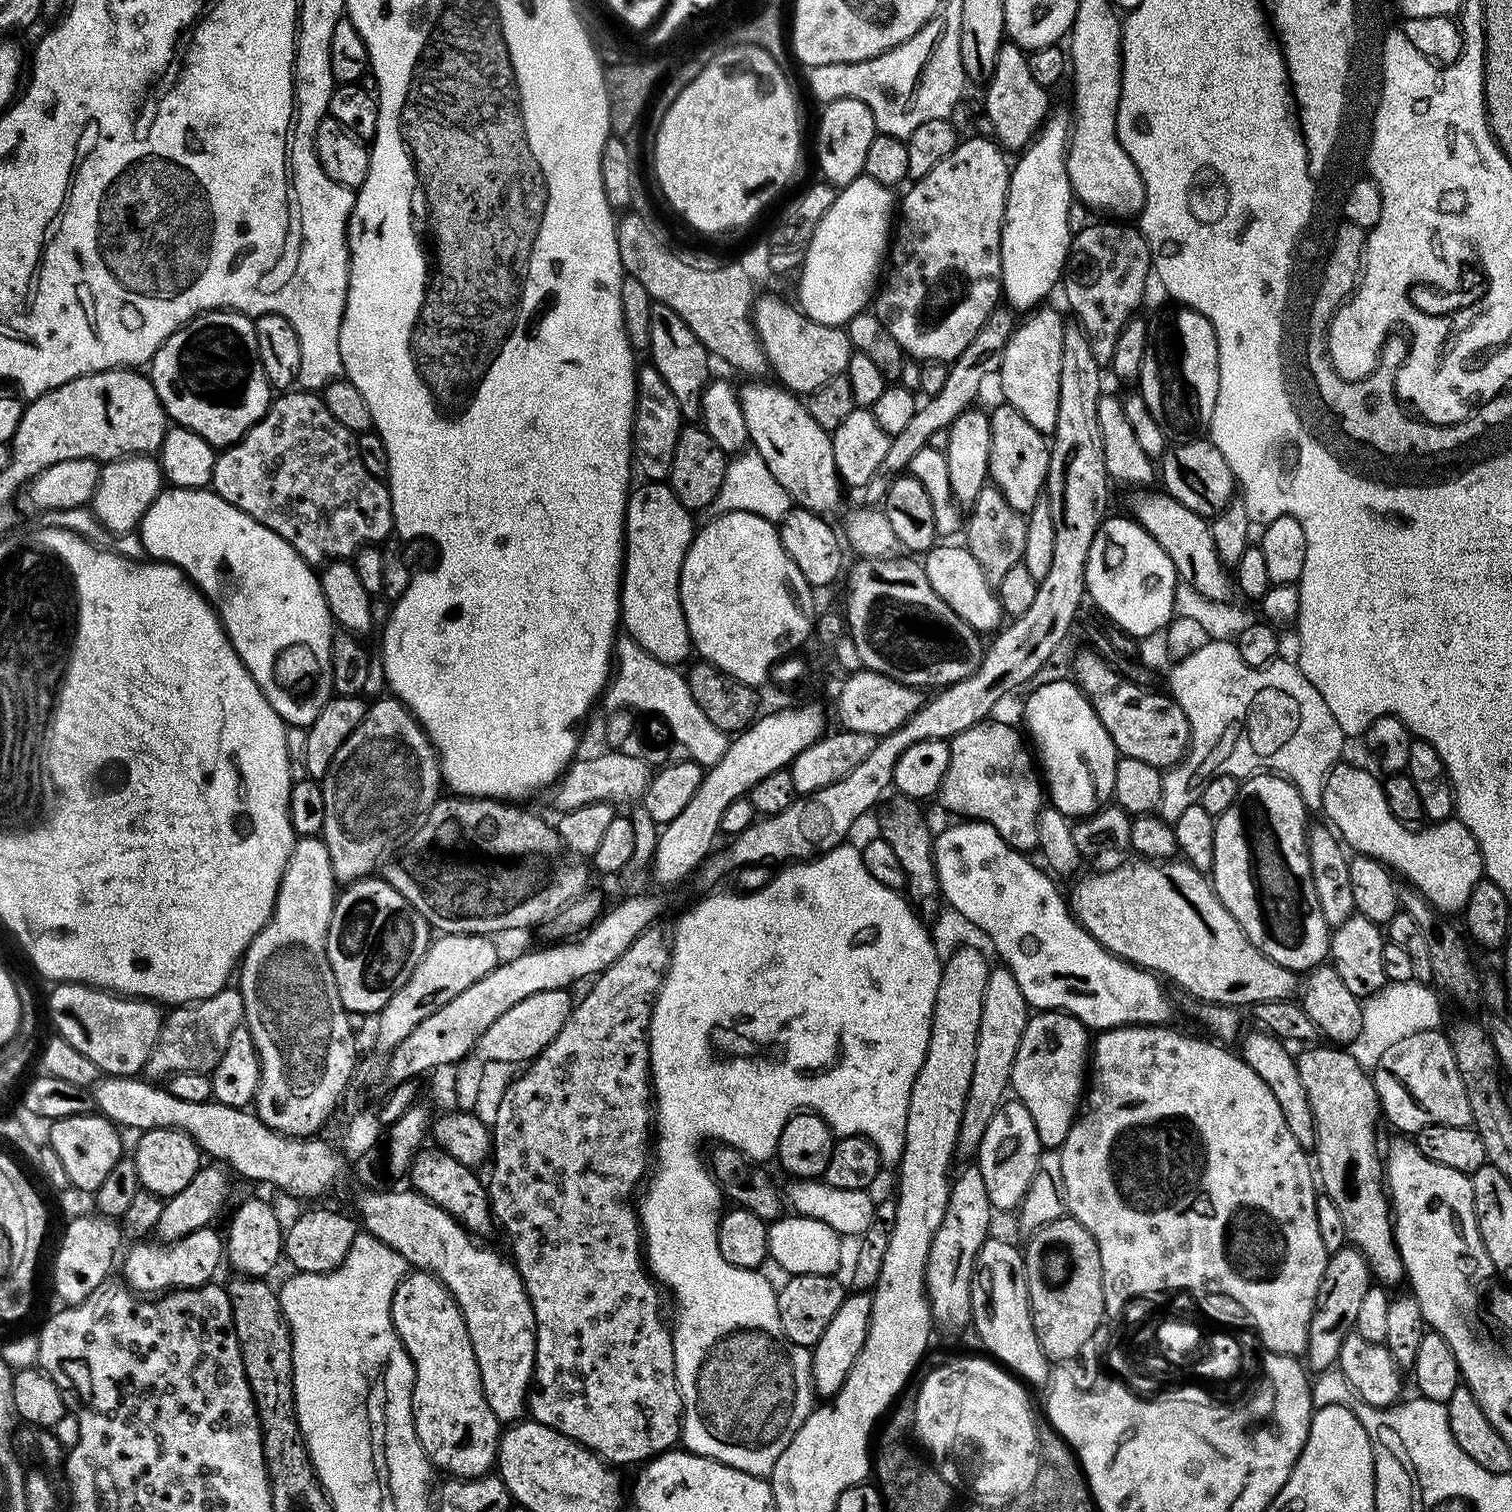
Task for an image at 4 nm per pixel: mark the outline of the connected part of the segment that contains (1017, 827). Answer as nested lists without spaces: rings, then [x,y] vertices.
[[[989,718],[951,737],[950,762],[940,783],[938,801],[956,815],[953,817],[982,820],[994,826],[1009,848],[1028,854],[1031,848],[1040,847],[1038,818],[1046,807],[1046,788],[1025,737],[996,719]]]

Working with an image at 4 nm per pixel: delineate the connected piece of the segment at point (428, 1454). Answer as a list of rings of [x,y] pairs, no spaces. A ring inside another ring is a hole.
[[[419,1270],[409,1271],[404,1281],[394,1290],[392,1325],[402,1346],[410,1354],[416,1371],[412,1391],[412,1417],[427,1463],[431,1464],[433,1469],[440,1471],[441,1468],[442,1471],[448,1472],[444,1474],[461,1480],[489,1475],[498,1460],[502,1421],[494,1414],[494,1410],[490,1410],[490,1402],[486,1402],[478,1362],[474,1358],[474,1346],[470,1342],[470,1330],[466,1326],[458,1302],[435,1274]]]

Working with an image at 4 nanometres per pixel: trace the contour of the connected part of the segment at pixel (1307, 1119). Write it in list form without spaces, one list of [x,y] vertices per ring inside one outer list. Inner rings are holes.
[[[1267,1030],[1257,1031],[1243,1033],[1239,1041],[1241,1044],[1240,1048],[1238,1047],[1238,1055],[1244,1059],[1246,1066],[1254,1070],[1254,1074],[1258,1074],[1258,1078],[1262,1078],[1262,1082],[1266,1082],[1266,1086],[1270,1086],[1270,1094],[1278,1098],[1278,1106],[1282,1109],[1282,1118],[1286,1118],[1286,1127],[1290,1130],[1290,1134],[1294,1134],[1295,1140],[1305,1150],[1315,1149],[1314,1114],[1310,1110],[1310,1098],[1306,1098],[1306,1086],[1302,1086],[1302,1078],[1298,1075],[1296,1056],[1291,1052],[1292,1048],[1279,1037],[1273,1036]]]

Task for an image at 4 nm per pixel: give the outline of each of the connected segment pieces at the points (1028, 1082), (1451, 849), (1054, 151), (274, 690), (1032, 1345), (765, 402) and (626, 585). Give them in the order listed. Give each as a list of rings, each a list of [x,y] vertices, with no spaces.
[[[1047,1010],[1037,1011],[1035,1014],[1029,1015],[1028,1025],[1022,1034],[1022,1042],[1018,1046],[1018,1054],[1014,1058],[1014,1066],[1012,1067],[1012,1083],[1010,1085],[1011,1091],[1016,1091],[1016,1096],[1023,1108],[1029,1111],[1030,1118],[1034,1122],[1034,1130],[1037,1131],[1038,1138],[1041,1145],[1048,1150],[1059,1149],[1062,1142],[1066,1142],[1066,1134],[1070,1134],[1070,1126],[1076,1121],[1078,1109],[1082,1104],[1082,1093],[1086,1088],[1086,1065],[1090,1060],[1090,1032],[1085,1028],[1081,1020],[1075,1020],[1074,1017],[1069,1016],[1067,1012],[1050,1012]]]
[[[1338,762],[1328,773],[1328,779],[1324,782],[1324,801],[1321,804],[1321,813],[1328,817],[1327,821],[1335,828],[1341,841],[1355,853],[1373,857],[1399,877],[1403,876],[1411,887],[1417,888],[1426,897],[1436,910],[1446,916],[1454,916],[1461,913],[1466,902],[1469,901],[1470,893],[1474,886],[1483,879],[1484,863],[1482,862],[1481,850],[1478,849],[1477,840],[1470,830],[1467,830],[1462,821],[1454,816],[1447,820],[1435,821],[1418,829],[1404,824],[1403,821],[1394,817],[1393,811],[1386,802],[1384,785],[1381,777],[1359,768],[1356,764],[1344,764]]]
[[[1053,111],[1044,121],[1032,143],[1019,153],[1020,161],[1013,163],[1008,177],[1008,197],[1004,207],[1004,225],[1000,235],[1000,279],[1002,296],[1013,309],[1032,310],[1043,305],[1052,291],[1057,291],[1068,263],[1068,250],[1073,234],[1067,226],[1067,210],[1074,201],[1073,190],[1067,174],[1069,139],[1072,120],[1069,113]]]
[[[169,487],[167,490],[161,491],[160,497],[154,501],[150,506],[150,510],[146,510],[146,514],[140,519],[139,532],[140,544],[152,555],[149,557],[153,561],[173,564],[175,568],[181,568],[185,576],[200,589],[200,593],[215,608],[220,623],[224,625],[224,633],[230,638],[238,658],[242,658],[246,670],[254,678],[254,682],[262,690],[262,694],[268,699],[270,706],[274,706],[277,714],[284,719],[285,725],[296,730],[307,730],[314,720],[318,718],[319,712],[326,706],[328,700],[331,700],[334,696],[332,691],[332,667],[330,666],[334,621],[330,610],[326,606],[326,598],[320,589],[320,578],[314,571],[313,565],[307,564],[298,554],[298,550],[294,550],[294,546],[290,546],[290,542],[286,542],[278,534],[274,534],[274,530],[262,526],[242,510],[230,506],[230,502],[226,502],[215,492],[203,488]]]
[[[989,1238],[982,1246],[982,1250],[978,1250],[978,1258],[976,1259],[976,1271],[972,1277],[972,1318],[971,1323],[976,1324],[976,1332],[980,1335],[982,1343],[988,1347],[987,1355],[995,1358],[1009,1372],[1015,1374],[1025,1385],[1033,1386],[1032,1384],[1047,1385],[1050,1379],[1050,1361],[1047,1354],[1042,1350],[1042,1346],[1038,1342],[1038,1334],[1034,1334],[1034,1322],[1032,1321],[1032,1311],[1030,1310],[1030,1298],[1028,1297],[1028,1283],[1026,1282],[1026,1274],[1024,1273],[1024,1254],[1019,1247],[1015,1248],[1008,1240],[996,1240]]]
[[[752,378],[744,382],[748,384],[741,383],[738,388],[742,414],[746,414],[746,430],[751,447],[762,458],[762,462],[766,462],[770,474],[778,478],[778,486],[790,493],[799,507],[827,517],[828,512],[839,506],[840,488],[842,489],[840,475],[834,466],[834,446],[830,432],[818,426],[808,413],[807,403],[799,395],[789,392],[779,383],[763,384],[764,382],[763,379]]]
[[[644,482],[641,483],[641,488],[633,487],[631,489],[630,495],[628,497],[628,505],[626,506],[626,510],[624,511],[624,570],[620,577],[620,624],[622,625],[623,631],[627,633],[627,635],[632,637],[634,642],[638,642],[638,646],[642,646],[642,650],[646,650],[646,654],[650,654],[654,658],[658,658],[658,662],[662,662],[663,664],[670,664],[673,666],[680,666],[680,663],[683,662],[684,659],[687,658],[688,655],[693,655],[694,649],[692,647],[692,639],[690,638],[690,630],[686,626],[686,614],[682,610],[682,602],[680,601],[680,575],[682,574],[682,566],[684,565],[684,559],[686,558],[686,554],[690,550],[690,546],[692,545],[692,537],[694,535],[694,527],[692,528],[692,516],[693,513],[686,506],[682,506],[682,502],[675,494],[672,492],[671,488],[668,487],[667,483],[664,482]]]

